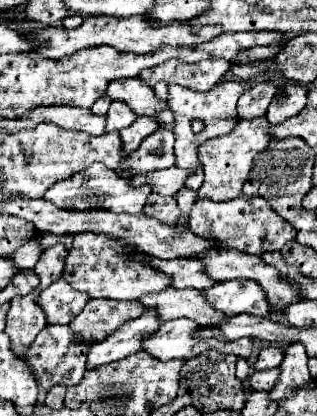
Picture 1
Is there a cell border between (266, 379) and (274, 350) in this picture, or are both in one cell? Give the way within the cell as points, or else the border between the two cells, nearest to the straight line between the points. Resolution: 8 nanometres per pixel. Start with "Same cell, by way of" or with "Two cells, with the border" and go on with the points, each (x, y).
Two cells, with the border (252, 370), (273, 369), (274, 367), (280, 366)

